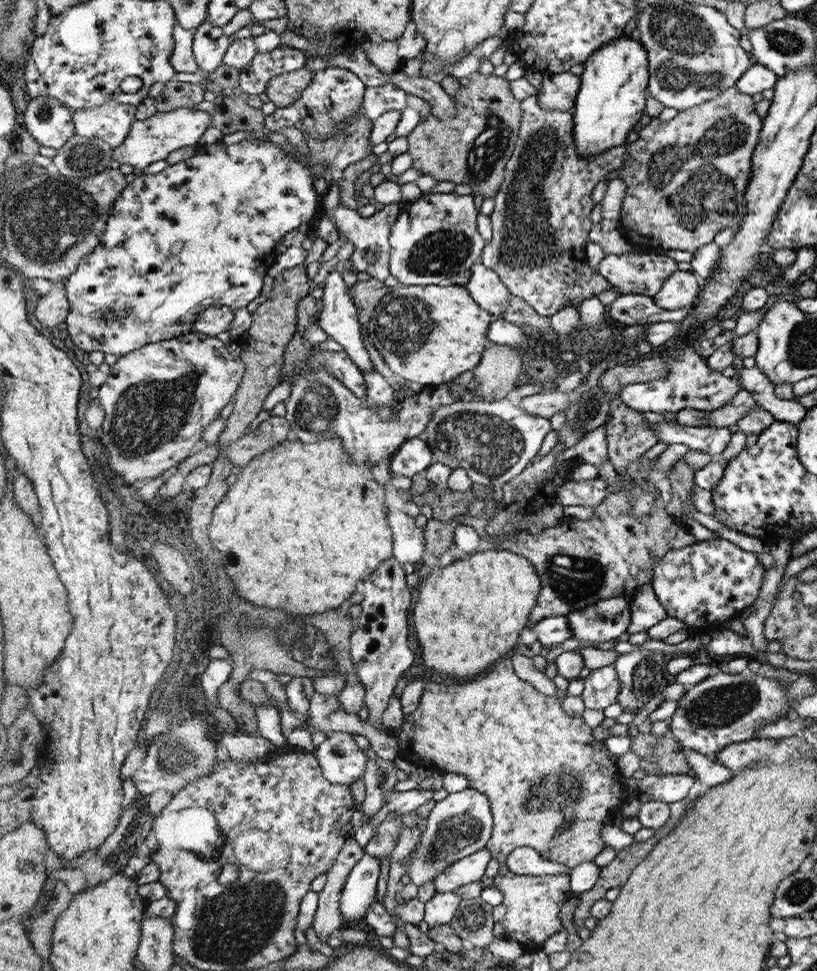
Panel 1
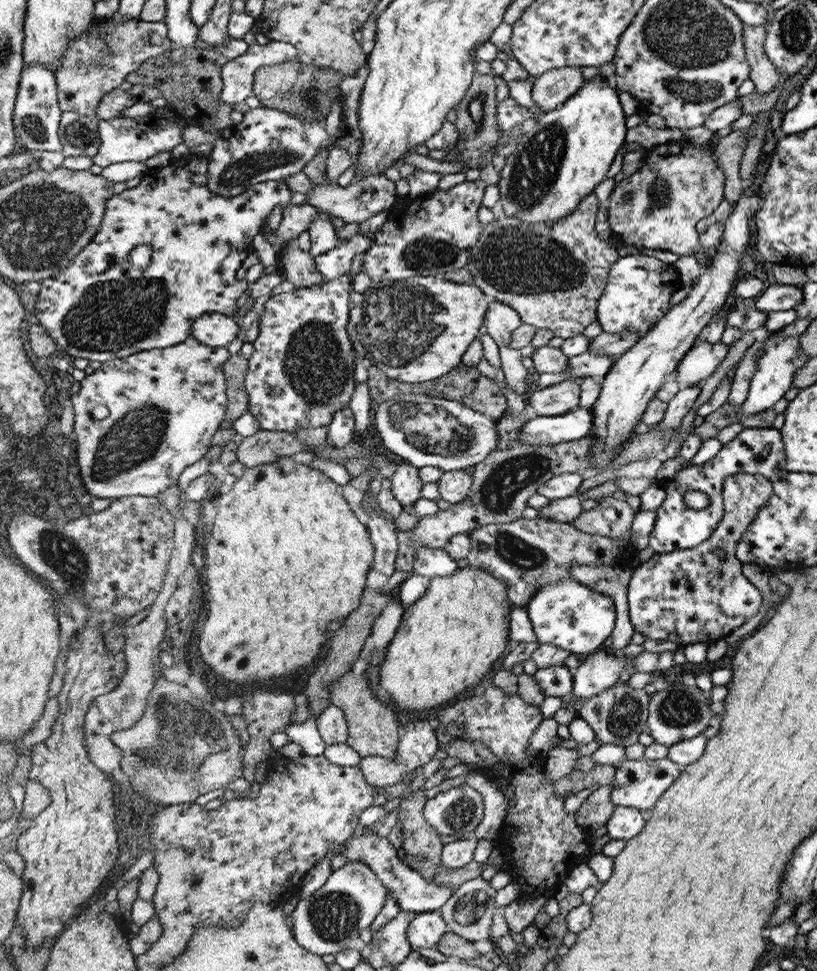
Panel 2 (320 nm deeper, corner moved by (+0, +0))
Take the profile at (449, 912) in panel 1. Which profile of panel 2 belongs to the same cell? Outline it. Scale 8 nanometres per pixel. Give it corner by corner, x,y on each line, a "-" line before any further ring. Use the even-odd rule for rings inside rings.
439,911
417,914
408,925
407,941
414,951
417,948
432,948
450,929

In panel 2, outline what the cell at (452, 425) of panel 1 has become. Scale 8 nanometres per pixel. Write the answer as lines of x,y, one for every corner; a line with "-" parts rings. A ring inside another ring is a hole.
406,393
382,402
374,408
372,428
378,438
404,462
421,466
437,466
443,472
459,471
482,463
499,447
498,420
476,412
459,401
430,398

